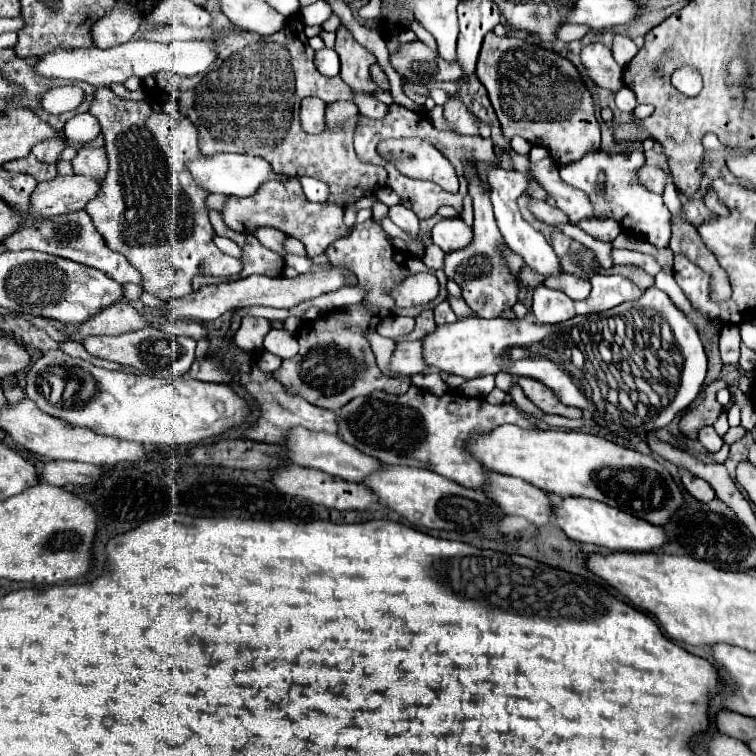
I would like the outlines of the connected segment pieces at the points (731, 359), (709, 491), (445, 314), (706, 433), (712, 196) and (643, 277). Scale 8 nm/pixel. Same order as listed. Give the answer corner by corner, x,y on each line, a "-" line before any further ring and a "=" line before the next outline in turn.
723,326
721,328
721,336
719,336
719,352
721,352
721,360
723,364
737,364
739,362
739,330
735,326
=
681,470
681,482
687,488
687,492
701,502
709,502
715,498
715,490
711,488
711,484
699,476
693,476
689,470
=
443,300
433,312
435,312
435,322
437,324
449,324
449,322
457,320
457,316
453,314
453,310
451,310
451,306
449,306
447,300
=
703,426
703,428
697,432
697,440
699,440
709,452
717,452
717,450
721,450
721,446
723,446
723,440
717,436
717,432
713,430
713,426
=
707,186
707,194
705,194
703,202
705,202
705,206
707,206
709,210
713,210
715,214
723,214
723,216
727,216
727,214
729,214
729,208
727,208
719,198
717,198
717,194
715,194
713,186
=
617,266
615,270
603,270
603,268
601,268
601,272
603,272
603,274
621,274
621,276
627,276
627,278
631,278
641,290
647,290
649,286
655,284
653,276
649,276
643,268
637,268
637,266

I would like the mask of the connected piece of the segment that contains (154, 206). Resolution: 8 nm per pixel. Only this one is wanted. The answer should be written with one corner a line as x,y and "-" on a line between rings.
97,88
91,110
97,116
103,138
105,138
105,152
109,158
109,170
101,184
97,196
85,206
87,214
93,220
93,226
103,236
107,246
115,252
121,252
133,266
137,266
145,278
145,290
155,294
157,298
175,298
183,294
191,294
193,286
191,280
197,274
207,276
223,276
229,278
241,272
241,262
223,254
215,244
213,236
215,230
209,224
209,210
205,206
207,194
201,194
197,186
193,186
193,178
185,170
185,162
189,158
197,158
197,128
189,118
159,114
151,108
149,102
133,102
123,100
113,94
109,88

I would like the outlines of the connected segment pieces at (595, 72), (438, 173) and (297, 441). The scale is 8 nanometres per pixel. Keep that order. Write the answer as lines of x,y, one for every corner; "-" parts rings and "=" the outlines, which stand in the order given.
601,42
587,44
581,50
581,64
583,64
587,76
599,88
607,88
611,92
617,92
623,86
619,64
615,62
611,50
607,46
603,46
=
420,138
389,139
377,146
379,154
409,178
431,180
447,192
457,192
457,174
433,144
=
297,428
297,430
291,430
291,436
287,438
285,448
287,448
287,458
293,460
295,464
323,470
323,472
343,478
347,482
363,482
367,476
371,476
373,472
383,468
383,464
377,458
361,454
361,450
355,450
355,446
349,446
347,442
343,442
337,434
311,432
305,428

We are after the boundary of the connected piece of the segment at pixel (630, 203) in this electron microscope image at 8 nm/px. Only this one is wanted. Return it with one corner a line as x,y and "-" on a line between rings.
589,152
585,158
581,158
579,162
573,164
565,164
561,168
561,180
565,184
571,184
573,188
583,190
589,198
591,194
595,194
595,180
599,176
599,172
603,170
607,176
607,188
605,188
605,196
601,198
601,204
595,204
595,216
597,218
613,218
621,224
623,230
633,232
641,238
645,238
645,242
649,242
655,248
667,248
669,246
669,238
671,238
671,212
667,210
667,206
663,204
663,198
655,192
649,192
639,180
637,180
637,172
641,170
641,166
645,165
645,155
643,152
627,152
627,154
613,154
613,152

